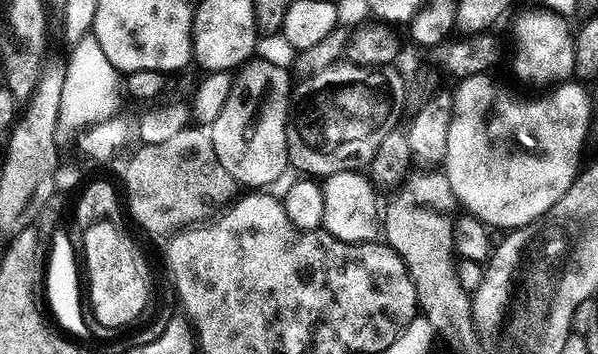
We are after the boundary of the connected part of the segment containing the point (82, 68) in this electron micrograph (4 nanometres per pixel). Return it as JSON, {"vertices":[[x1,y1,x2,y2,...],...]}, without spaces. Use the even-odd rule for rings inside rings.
{"vertices":[[91,33,80,42,73,44,74,51,66,63,66,76,64,77,64,94,60,97,59,124,63,128,81,132,99,123,113,120,118,111,118,98,123,98,124,87,120,82,120,73,108,61,104,49,100,49,100,41]]}

